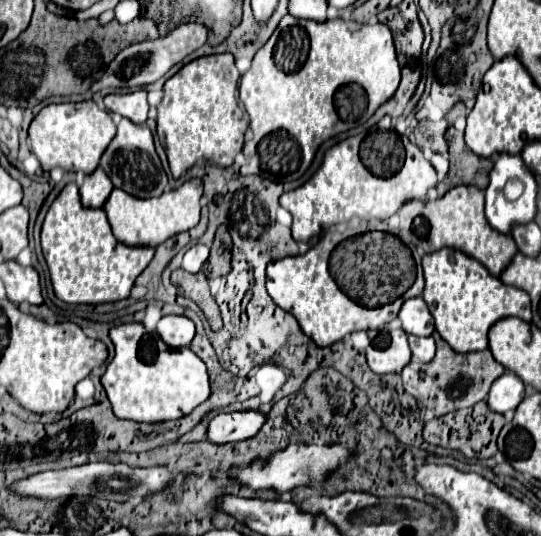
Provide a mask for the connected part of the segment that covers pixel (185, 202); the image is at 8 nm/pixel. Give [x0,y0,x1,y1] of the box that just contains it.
[104,178,202,248]

